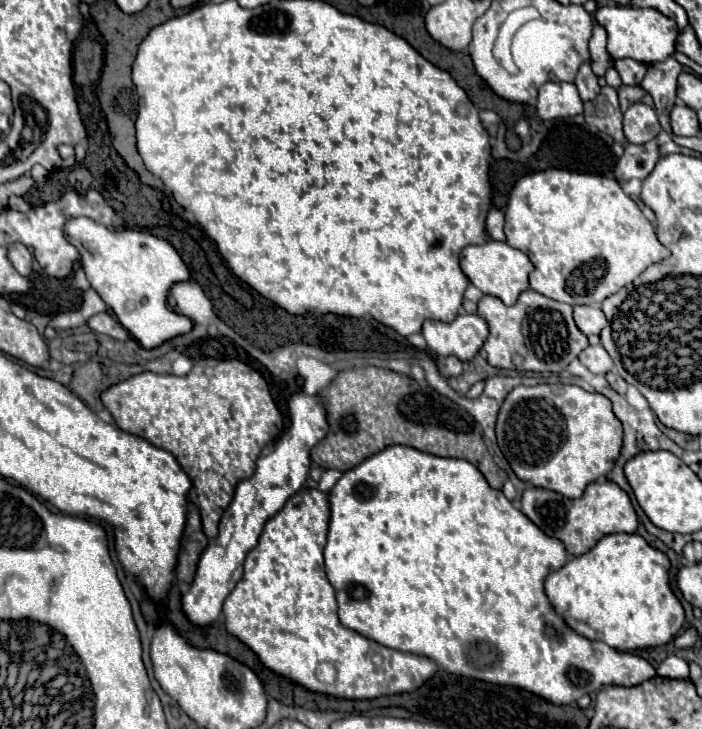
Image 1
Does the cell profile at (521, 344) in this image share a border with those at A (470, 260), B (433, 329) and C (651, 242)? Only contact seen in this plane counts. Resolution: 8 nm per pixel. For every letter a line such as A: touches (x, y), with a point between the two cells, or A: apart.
A: touches (503, 301)
B: touches (487, 326)
C: touches (551, 297)

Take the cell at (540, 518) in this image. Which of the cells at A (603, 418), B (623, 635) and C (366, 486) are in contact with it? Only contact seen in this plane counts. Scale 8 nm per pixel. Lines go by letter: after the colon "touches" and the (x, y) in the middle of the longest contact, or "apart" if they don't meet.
A: touches (562, 493)
B: touches (600, 539)
C: touches (544, 531)

